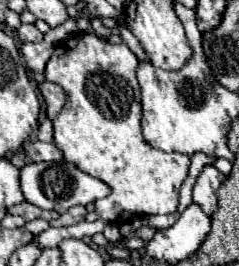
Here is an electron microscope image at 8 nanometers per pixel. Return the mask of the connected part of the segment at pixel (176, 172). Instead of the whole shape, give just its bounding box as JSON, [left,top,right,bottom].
[36,33,190,247]

